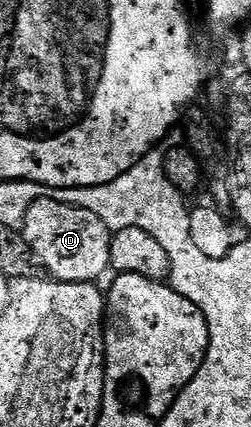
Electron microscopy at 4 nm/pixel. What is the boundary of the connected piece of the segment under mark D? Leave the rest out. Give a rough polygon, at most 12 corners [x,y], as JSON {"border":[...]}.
{"border":[[50,199],[19,228],[59,283],[110,270],[111,228]]}

